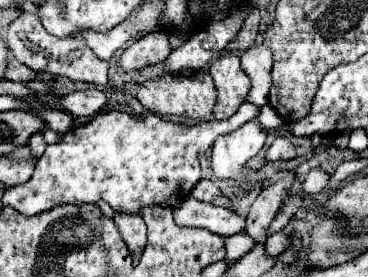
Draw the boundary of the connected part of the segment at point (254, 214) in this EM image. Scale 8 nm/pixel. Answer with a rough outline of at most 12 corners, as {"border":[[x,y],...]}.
{"border":[[296,177],[262,189],[246,219],[245,232],[265,244],[268,228]]}

